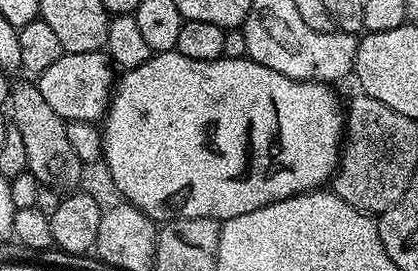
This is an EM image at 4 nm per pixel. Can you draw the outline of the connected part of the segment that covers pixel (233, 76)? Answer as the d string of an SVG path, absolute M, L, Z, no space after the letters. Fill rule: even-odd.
M177 50L154 53L147 61L143 61L143 65L124 72L116 80L103 120L103 163L109 166L109 175L121 194L118 196L132 207L138 207L148 219L168 221L183 217L207 217L224 221L231 217L243 217L243 213L263 209L280 199L324 188L332 180L339 162L345 129L344 116L332 89L328 82L293 80L248 57L194 61L191 57L183 57Z

